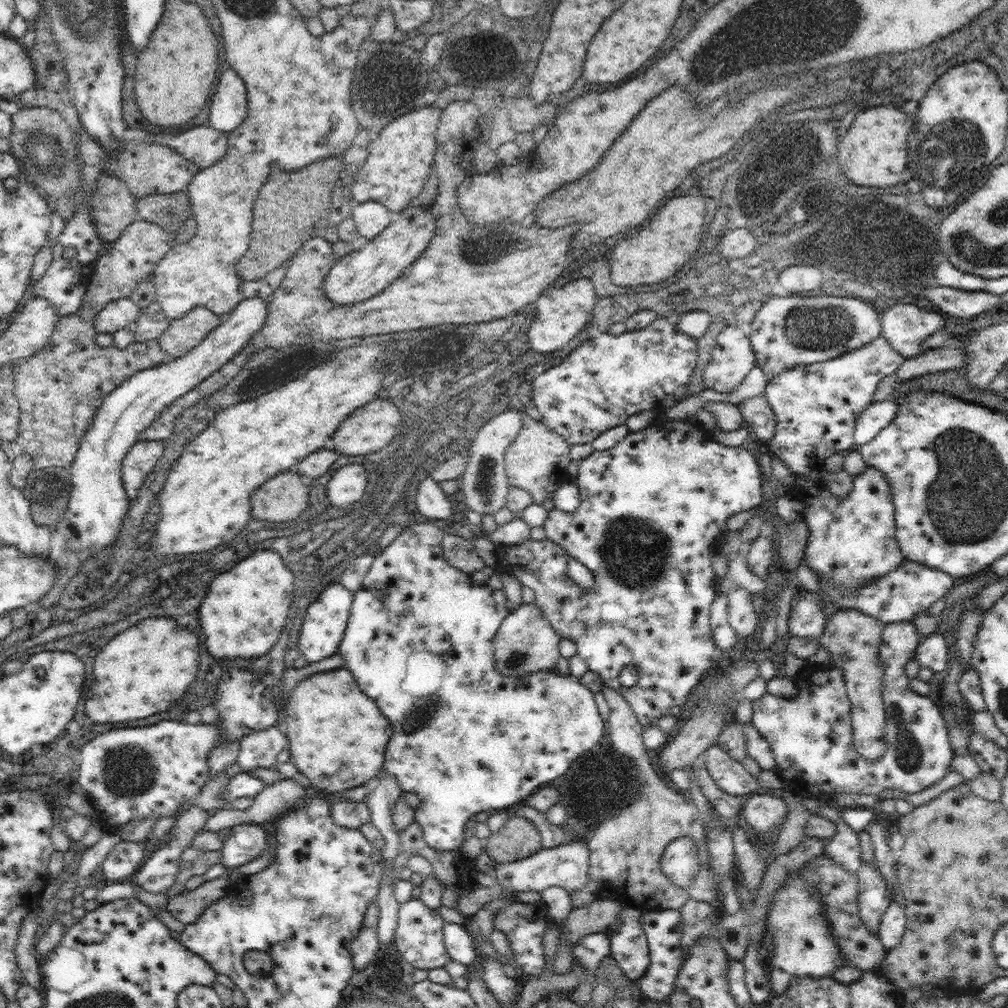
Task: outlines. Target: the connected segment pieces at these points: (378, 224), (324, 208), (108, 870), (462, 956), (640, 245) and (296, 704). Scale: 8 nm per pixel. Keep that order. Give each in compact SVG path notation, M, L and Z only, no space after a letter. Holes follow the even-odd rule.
M369 201L355 203L351 216L359 234L371 239L391 224L393 214L381 203Z
M326 157L295 171L275 170L276 174L268 177L254 202L254 224L252 224L252 232L249 234L249 250L236 264L236 272L241 279L256 281L264 278L275 268L289 262L307 240L324 234L324 229L329 225L331 192L342 175L342 168L341 157Z
M122 841L118 843L104 859L102 872L106 882L127 882L131 881L141 867L144 850L140 843Z
M446 921L443 926L443 941L451 960L470 966L480 957L478 946L465 924Z
M678 196L668 200L664 208L636 236L620 240L614 248L610 270L612 282L618 286L656 284L680 270L700 246L700 232L706 218L706 206L700 196Z
M344 667L334 670L315 673L297 684L296 690L282 706L282 719L288 722L287 738L288 749L292 752L291 762L296 762L300 773L310 780L310 788L314 792L323 794L350 790L363 784L374 783L384 765L384 752L391 739L393 728L384 714L378 710L376 702L370 700L357 686L353 675ZM342 768L348 770L348 778L342 776Z

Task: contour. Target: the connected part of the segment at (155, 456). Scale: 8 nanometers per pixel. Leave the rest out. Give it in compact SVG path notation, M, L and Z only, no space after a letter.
M140 439L130 447L124 457L121 478L131 502L136 500L140 487L145 484L144 479L163 456L166 443L166 441Z

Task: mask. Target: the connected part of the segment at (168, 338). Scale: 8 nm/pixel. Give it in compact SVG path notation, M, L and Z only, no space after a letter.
M195 306L186 313L186 316L171 321L168 330L160 335L161 349L168 357L168 361L177 359L190 352L222 323L222 316L214 314L205 306Z

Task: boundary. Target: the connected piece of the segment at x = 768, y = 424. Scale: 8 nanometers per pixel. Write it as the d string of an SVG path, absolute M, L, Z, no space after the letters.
M765 393L746 397L738 406L744 417L744 424L759 439L770 441L776 426L774 411Z

